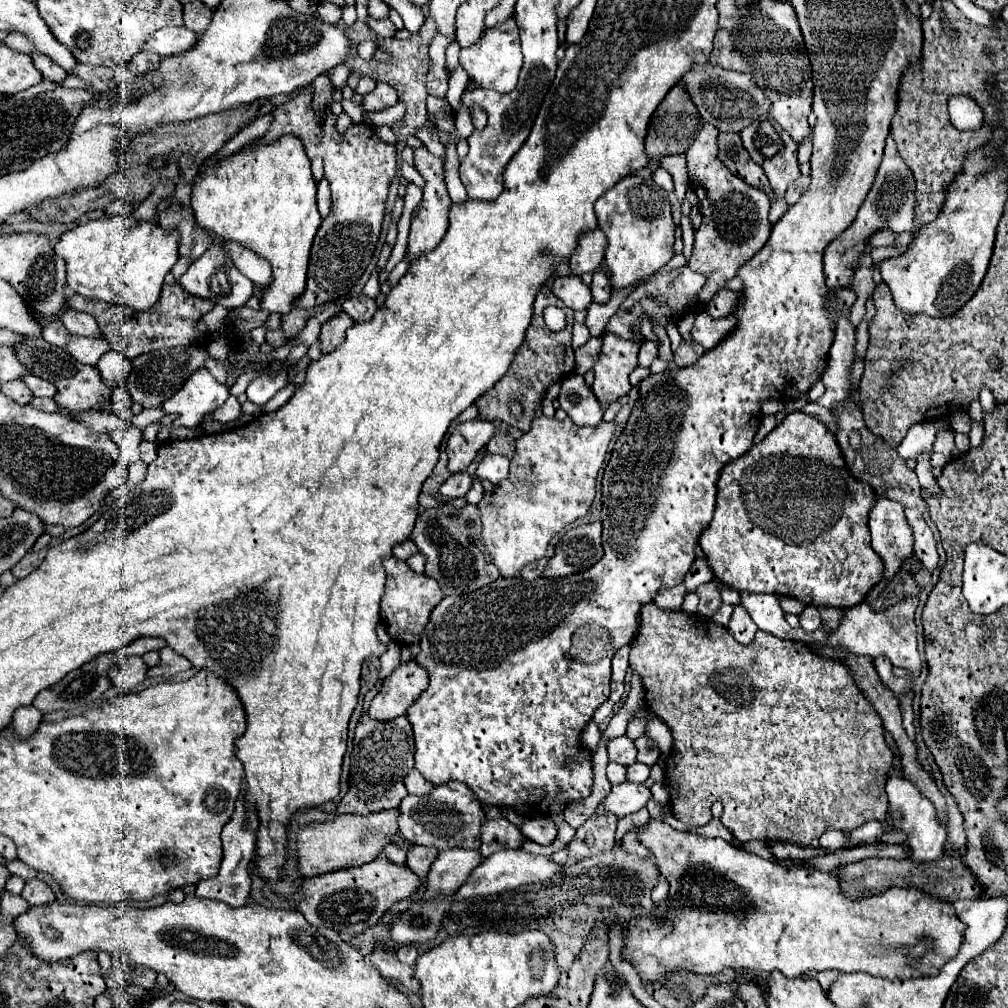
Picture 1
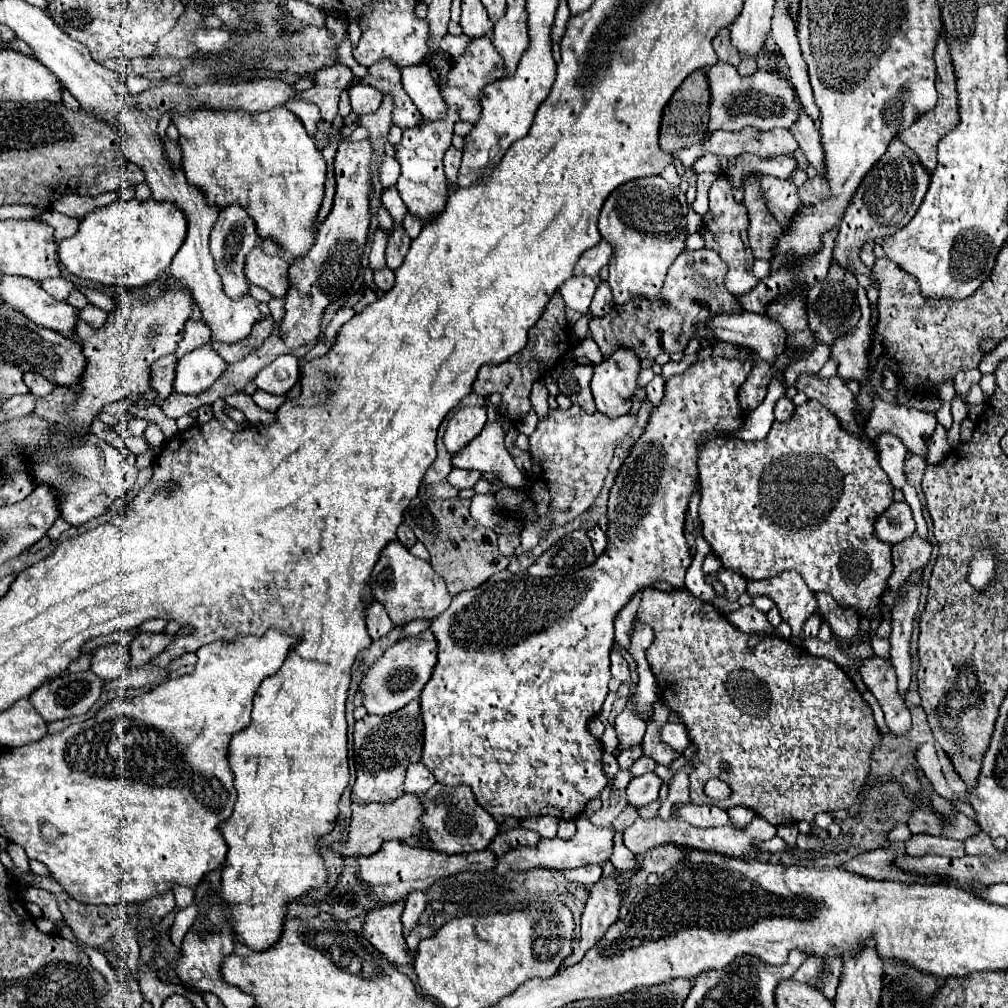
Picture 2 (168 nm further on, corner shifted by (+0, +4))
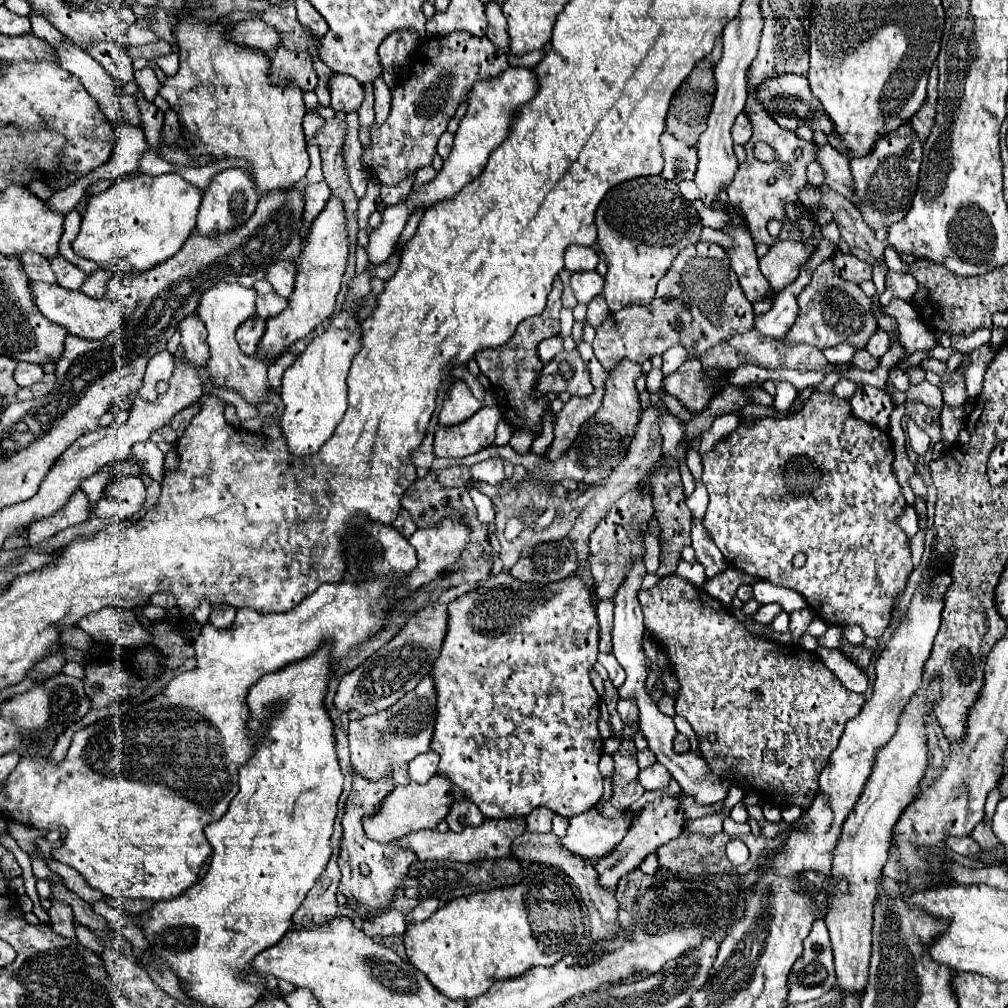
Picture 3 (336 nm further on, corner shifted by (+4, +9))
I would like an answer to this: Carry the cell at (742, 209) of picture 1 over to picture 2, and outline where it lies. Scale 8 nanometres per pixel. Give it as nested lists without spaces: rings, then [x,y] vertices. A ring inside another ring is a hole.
[[[718,178],[716,184],[712,184],[710,188],[710,210],[716,214],[714,222],[704,224],[702,234],[706,240],[706,246],[712,248],[714,252],[720,254],[720,258],[728,264],[728,276],[724,280],[724,284],[728,286],[728,292],[732,292],[734,296],[742,296],[744,292],[750,292],[756,284],[758,278],[752,274],[752,264],[754,264],[754,256],[752,250],[748,248],[748,214],[744,204],[738,204],[732,196],[732,186],[726,182],[726,178]]]

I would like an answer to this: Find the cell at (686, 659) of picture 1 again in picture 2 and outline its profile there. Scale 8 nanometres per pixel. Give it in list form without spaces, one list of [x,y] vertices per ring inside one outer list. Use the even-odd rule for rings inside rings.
[[[646,588],[642,592],[642,602],[640,602],[640,608],[638,608],[636,616],[638,616],[638,620],[644,620],[646,624],[650,624],[652,630],[654,630],[654,640],[652,640],[652,646],[648,648],[646,656],[648,656],[648,662],[652,666],[652,672],[658,680],[660,700],[664,700],[666,706],[670,706],[674,712],[678,712],[682,716],[682,720],[688,728],[690,740],[698,746],[698,752],[700,752],[698,758],[696,758],[696,762],[700,766],[692,766],[692,772],[690,772],[692,804],[714,804],[714,806],[720,806],[724,810],[734,808],[734,806],[746,806],[746,808],[754,810],[754,814],[764,816],[764,820],[768,820],[770,824],[780,826],[780,824],[796,824],[796,822],[802,822],[802,820],[812,824],[816,814],[838,810],[838,808],[848,808],[862,798],[860,790],[862,790],[862,786],[864,786],[864,782],[870,774],[870,754],[872,754],[872,746],[878,742],[878,730],[876,730],[876,722],[874,722],[874,716],[872,716],[872,708],[860,696],[860,692],[854,688],[852,680],[846,676],[846,672],[838,664],[834,664],[830,660],[824,660],[824,658],[818,658],[818,656],[812,656],[812,654],[804,652],[802,646],[796,646],[796,644],[792,644],[788,640],[782,640],[782,638],[776,638],[776,636],[768,636],[762,644],[758,644],[758,648],[748,648],[748,634],[742,634],[738,628],[734,628],[714,604],[698,600],[686,588],[678,588],[678,590],[672,590],[672,592]],[[722,762],[730,764],[728,772],[720,770]],[[710,778],[724,780],[730,786],[732,794],[726,800],[708,798],[704,794],[704,784]]]

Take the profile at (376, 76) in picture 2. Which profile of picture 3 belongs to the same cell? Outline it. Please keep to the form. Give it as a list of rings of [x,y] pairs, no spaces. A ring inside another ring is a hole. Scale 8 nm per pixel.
[[[402,29],[402,31],[394,31],[392,35],[388,35],[384,39],[384,43],[380,45],[380,49],[378,49],[378,57],[380,57],[380,65],[382,65],[380,77],[384,79],[384,83],[388,85],[390,91],[398,83],[396,69],[410,63],[414,51],[418,49],[416,39],[418,39],[418,35],[414,31]]]

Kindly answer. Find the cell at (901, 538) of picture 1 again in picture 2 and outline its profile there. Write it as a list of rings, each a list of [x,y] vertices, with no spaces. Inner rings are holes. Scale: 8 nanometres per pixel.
[[[894,502],[876,522],[876,536],[888,544],[898,544],[910,538],[916,530],[908,502]]]

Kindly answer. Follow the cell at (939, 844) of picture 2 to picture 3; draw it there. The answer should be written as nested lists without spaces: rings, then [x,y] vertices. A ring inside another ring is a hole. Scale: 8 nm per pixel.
[[[952,837],[952,839],[946,839],[946,847],[956,851],[956,853],[960,853],[960,855],[966,855],[966,857],[974,857],[974,855],[978,855],[982,851],[980,845],[974,839],[970,839],[970,837]]]

